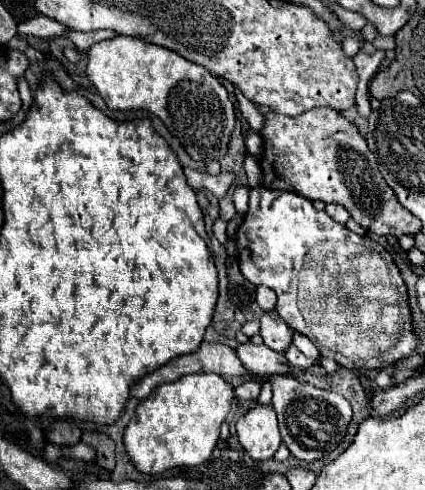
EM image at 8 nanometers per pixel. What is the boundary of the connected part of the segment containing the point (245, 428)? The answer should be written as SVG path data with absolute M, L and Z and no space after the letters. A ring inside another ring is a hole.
M258 405L236 421L236 435L240 445L252 459L270 459L280 447L280 429L276 413L270 405Z

